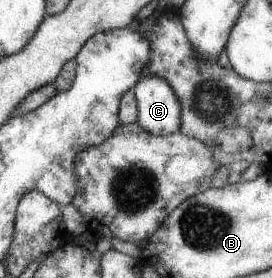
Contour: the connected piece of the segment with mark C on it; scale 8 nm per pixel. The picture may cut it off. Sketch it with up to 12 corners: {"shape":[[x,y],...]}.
{"shape":[[165,79],[133,90],[137,123],[152,135],[179,132],[182,106]]}

